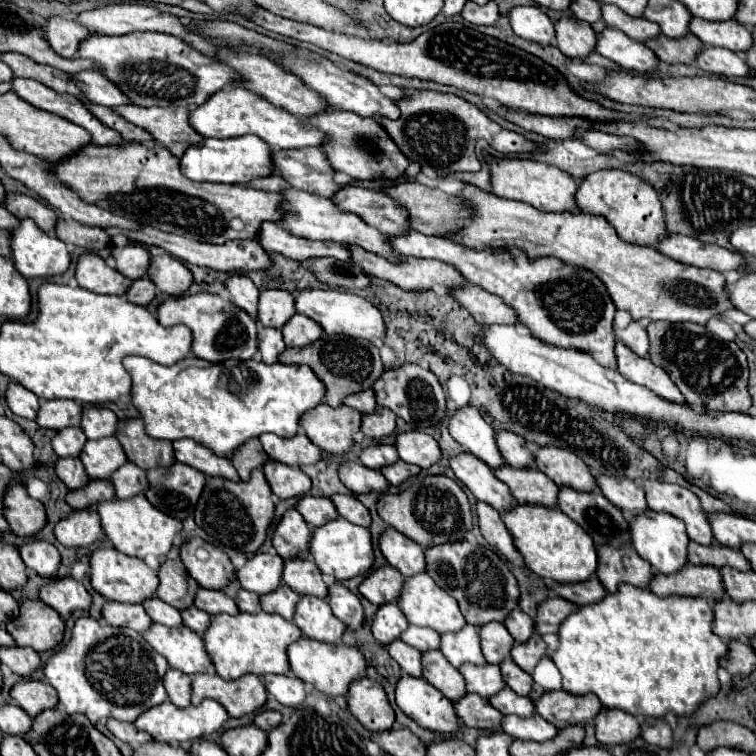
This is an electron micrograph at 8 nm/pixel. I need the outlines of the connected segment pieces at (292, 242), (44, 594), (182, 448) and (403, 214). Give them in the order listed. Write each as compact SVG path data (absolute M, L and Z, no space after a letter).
M264 223L264 229L260 231L260 245L264 251L280 253L298 263L308 261L308 259L322 259L322 257L352 261L350 249L346 245L296 237L290 231L286 231L282 225L272 225L272 223Z
M72 575L52 579L50 583L42 585L38 589L38 593L46 605L54 607L62 615L62 619L70 617L70 613L76 609L90 607L90 603L92 603L90 593Z
M176 439L176 441L172 441L172 445L174 445L176 461L190 465L210 477L218 475L218 477L224 477L230 481L240 479L236 469L230 463L230 459L216 457L216 453L212 453L210 449L204 449L204 445L196 443L192 439Z
M346 185L334 195L334 199L338 201L340 209L360 215L364 221L368 221L368 225L376 225L376 229L384 231L388 237L398 237L410 231L410 213L386 193Z

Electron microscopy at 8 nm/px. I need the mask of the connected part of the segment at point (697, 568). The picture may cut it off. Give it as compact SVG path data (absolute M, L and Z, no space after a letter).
M684 565L678 573L656 573L648 585L656 595L690 595L704 597L714 603L724 595L724 585L720 581L720 571L712 565Z

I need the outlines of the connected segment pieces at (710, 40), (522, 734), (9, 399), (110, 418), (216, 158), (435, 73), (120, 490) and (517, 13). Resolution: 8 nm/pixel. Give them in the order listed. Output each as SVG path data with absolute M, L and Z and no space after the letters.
M700 17L690 19L690 31L704 43L704 45L714 45L714 47L724 47L734 53L744 53L752 45L752 35L750 31L734 21L706 21Z
M534 713L532 717L518 717L518 715L504 715L502 723L500 723L502 731L512 735L514 739L530 739L530 741L548 741L552 739L558 729L548 723L546 719L542 719L538 713Z
M10 381L6 393L6 405L10 407L10 411L18 417L26 417L26 419L36 419L36 409L38 409L38 397L24 389L22 385Z
M100 405L82 409L80 429L84 431L88 439L100 439L100 437L114 435L116 427L118 427L118 417L110 409L100 407Z
M246 135L234 139L206 139L204 145L192 147L188 149L188 153L184 153L184 157L180 159L180 171L190 181L242 185L242 183L250 183L252 179L272 175L276 167L274 167L270 145L256 135Z
M256 9L248 19L264 27L266 31L274 31L296 41L308 41L320 49L326 49L344 59L362 63L376 71L428 79L428 81L436 81L442 85L466 89L480 97L494 99L508 109L524 109L528 113L540 113L540 115L552 115L552 117L564 117L564 115L588 117L594 121L608 121L614 115L614 111L608 111L600 107L598 103L582 99L576 93L572 93L566 79L542 59L528 55L526 51L520 51L494 37L478 33L476 29L470 29L462 23L438 25L422 33L412 43L384 43L376 39L362 39L354 35L326 31L316 25L278 17L264 9Z
M124 463L122 467L118 467L112 473L110 481L114 485L114 493L118 499L128 499L138 493L144 493L144 485L148 485L146 471L132 463Z
M518 5L508 13L508 19L510 19L512 31L518 37L530 39L530 41L540 43L540 45L550 45L550 41L554 39L552 21L536 5L528 5L528 7Z

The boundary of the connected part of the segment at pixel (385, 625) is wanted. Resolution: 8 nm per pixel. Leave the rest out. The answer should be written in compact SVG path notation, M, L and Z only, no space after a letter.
M384 603L374 613L374 619L372 619L372 635L382 645L388 645L388 641L398 639L400 633L406 627L408 627L408 621L406 621L404 613L400 613L400 609L398 609L396 603Z

